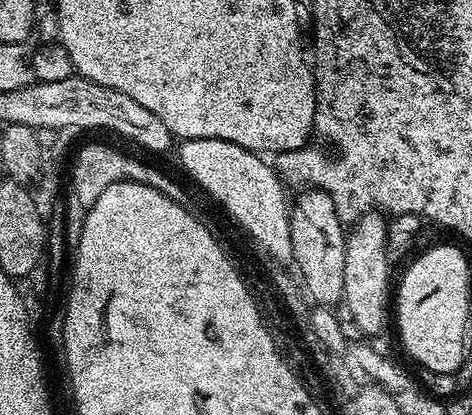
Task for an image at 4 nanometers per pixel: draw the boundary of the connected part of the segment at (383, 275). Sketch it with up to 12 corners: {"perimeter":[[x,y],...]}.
{"perimeter":[[388,219],[350,227],[343,302],[364,336],[392,317]]}

